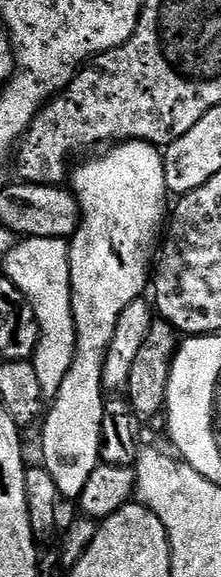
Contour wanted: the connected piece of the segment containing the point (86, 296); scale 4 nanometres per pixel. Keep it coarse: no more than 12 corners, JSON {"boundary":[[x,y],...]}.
{"boundary":[[122,141],[70,173],[76,350],[42,464],[79,499],[101,464],[102,371],[170,213],[164,158]]}

